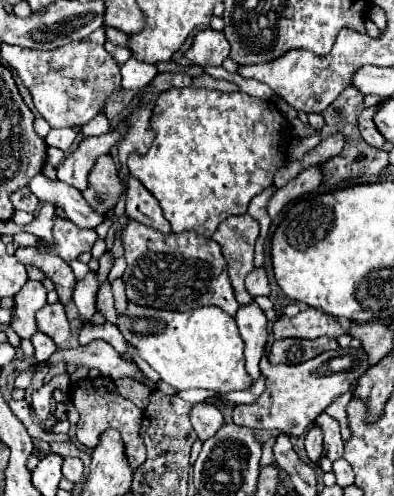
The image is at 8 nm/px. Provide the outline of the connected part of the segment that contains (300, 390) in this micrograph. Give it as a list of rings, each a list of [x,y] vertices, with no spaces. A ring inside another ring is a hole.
[[[338,349],[338,351],[324,351],[312,361],[304,361],[298,365],[272,365],[266,355],[260,361],[260,371],[266,379],[264,393],[256,399],[252,405],[236,405],[232,411],[232,421],[236,425],[244,425],[250,429],[268,429],[268,431],[280,431],[288,437],[300,437],[306,433],[308,425],[316,421],[316,417],[340,395],[350,391],[350,385],[354,379],[364,375],[368,369],[368,357],[364,349]],[[338,355],[348,355],[352,359],[352,367],[348,371],[338,373],[326,373],[320,375],[318,369],[330,359]]]

